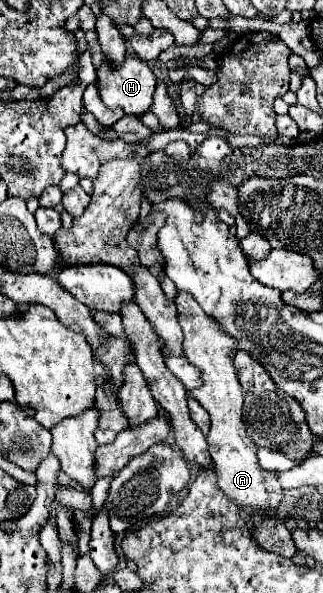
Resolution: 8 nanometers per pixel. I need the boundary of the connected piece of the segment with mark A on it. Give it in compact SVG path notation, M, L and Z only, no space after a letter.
M190 294L176 296L176 308L178 308L178 322L184 330L184 356L202 372L204 384L192 392L188 392L192 398L196 398L204 410L210 414L212 428L206 436L208 450L214 462L214 470L218 476L218 488L226 494L230 502L234 502L238 508L248 510L248 528L254 538L254 542L274 554L280 554L284 558L292 558L296 554L294 540L290 536L290 530L280 522L276 510L280 506L280 500L284 498L284 490L278 482L278 476L274 472L268 472L260 468L258 456L256 456L256 444L246 434L244 422L242 422L242 388L236 378L236 370L232 366L232 356L236 352L236 340L228 338L212 318L204 314L204 310L198 306L198 302Z

